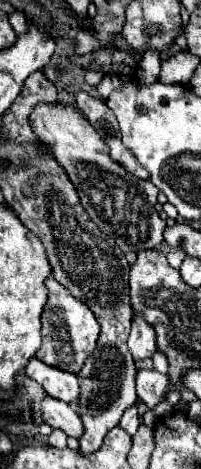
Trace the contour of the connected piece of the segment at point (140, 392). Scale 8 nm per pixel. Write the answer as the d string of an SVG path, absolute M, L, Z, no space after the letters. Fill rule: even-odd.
M139 370L137 372L137 396L149 410L152 410L163 398L169 386L169 378L157 370Z

